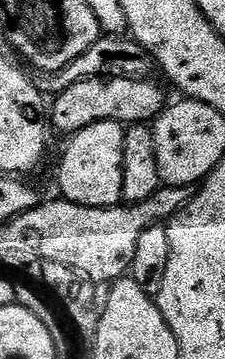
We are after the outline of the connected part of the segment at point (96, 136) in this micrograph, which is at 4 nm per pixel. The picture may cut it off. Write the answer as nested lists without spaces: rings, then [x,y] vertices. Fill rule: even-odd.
[[[99,121],[85,126],[66,142],[67,149],[59,160],[59,188],[62,199],[77,206],[118,208],[123,200],[124,125],[117,121]]]

